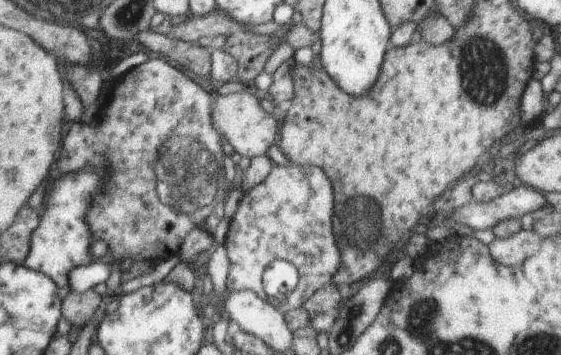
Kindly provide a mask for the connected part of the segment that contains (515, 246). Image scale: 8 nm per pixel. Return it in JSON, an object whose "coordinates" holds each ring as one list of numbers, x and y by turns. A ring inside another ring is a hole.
{"coordinates":[[524,230,505,239,495,239,489,244,489,251,500,264,509,267,522,266,524,260,540,248,542,239,534,230]]}

